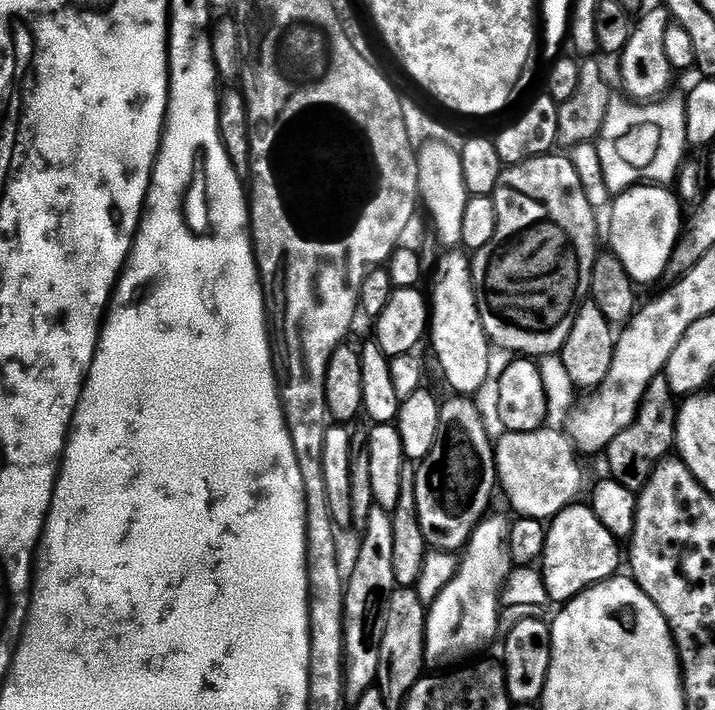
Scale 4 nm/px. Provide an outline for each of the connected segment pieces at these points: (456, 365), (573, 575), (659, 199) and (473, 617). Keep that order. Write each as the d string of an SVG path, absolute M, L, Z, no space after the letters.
M448 250L440 260L440 265L436 268L436 285L430 291L430 341L432 348L436 351L436 360L440 363L440 368L444 371L444 376L448 379L448 384L453 389L453 393L475 397L476 391L488 380L488 371L492 368L493 345L488 339L488 334L484 329L484 317L482 315L482 300L478 295L478 288L472 285L472 264L468 261L469 253L461 250Z
M577 502L563 508L547 525L548 537L544 543L542 571L548 599L556 606L567 604L587 588L610 580L621 571L621 541L610 530L606 530L606 526L602 526L590 506L584 505L583 508L582 504Z
M636 185L628 188L624 193L619 193L610 208L610 242L614 246L614 254L626 266L632 280L639 285L656 281L664 272L667 273L672 261L673 250L679 244L683 233L682 206L679 198L666 186Z
M486 518L474 530L463 549L464 562L455 579L437 595L428 608L426 660L432 664L456 664L480 652L496 636L502 613L502 589L514 563L508 553L507 523Z

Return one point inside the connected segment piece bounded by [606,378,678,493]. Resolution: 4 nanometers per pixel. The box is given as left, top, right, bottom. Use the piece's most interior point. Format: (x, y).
(633, 456)

